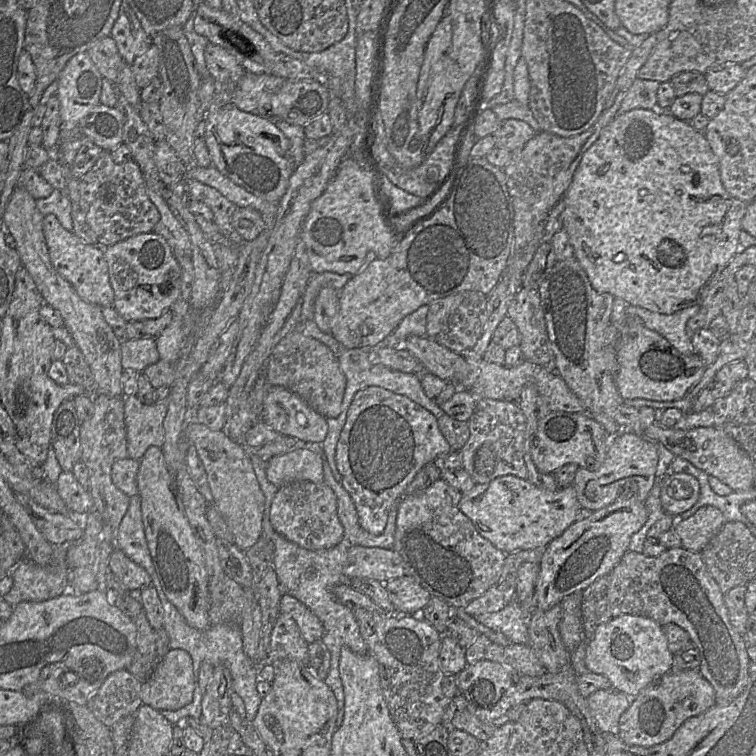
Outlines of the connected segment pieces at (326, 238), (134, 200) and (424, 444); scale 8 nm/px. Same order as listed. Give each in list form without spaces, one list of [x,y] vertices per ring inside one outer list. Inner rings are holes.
[[[346,157],[324,192],[310,206],[302,224],[301,240],[304,243],[312,273],[334,272],[356,275],[375,260],[386,259],[398,241],[385,225],[372,194],[373,177],[361,160]]]
[[[103,151],[95,165],[78,179],[78,190],[80,211],[101,248],[154,232],[160,220],[160,213],[148,195],[147,183],[139,165],[135,161],[117,164],[109,151]]]
[[[371,386],[358,391],[349,406],[336,445],[335,462],[341,476],[340,484],[355,504],[361,527],[373,535],[381,534],[392,506],[404,496],[416,474],[427,463],[450,451],[451,446],[439,429],[438,418],[429,410],[404,395],[381,387]]]

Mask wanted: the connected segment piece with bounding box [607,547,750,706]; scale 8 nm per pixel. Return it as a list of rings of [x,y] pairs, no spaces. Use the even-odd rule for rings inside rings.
[[[674,547],[652,557],[627,551],[608,574],[607,598],[613,618],[638,615],[651,618],[660,626],[673,623],[684,629],[699,650],[698,669],[714,688],[716,705],[728,705],[742,693],[749,675],[748,646],[730,624],[724,594],[709,574],[700,552]]]

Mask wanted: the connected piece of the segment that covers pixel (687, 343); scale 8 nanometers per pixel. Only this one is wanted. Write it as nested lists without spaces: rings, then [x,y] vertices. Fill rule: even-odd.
[[[697,304],[666,315],[628,305],[626,315],[627,317],[638,318],[647,329],[660,334],[680,353],[693,354],[691,335],[687,330],[687,321],[696,315],[700,308],[701,305]]]

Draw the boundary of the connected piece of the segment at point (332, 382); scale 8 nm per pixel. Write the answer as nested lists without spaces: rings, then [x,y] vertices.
[[[298,331],[290,332],[274,347],[265,364],[265,379],[270,386],[279,386],[301,397],[312,409],[326,418],[336,418],[346,386],[338,354],[324,343],[304,336]]]

